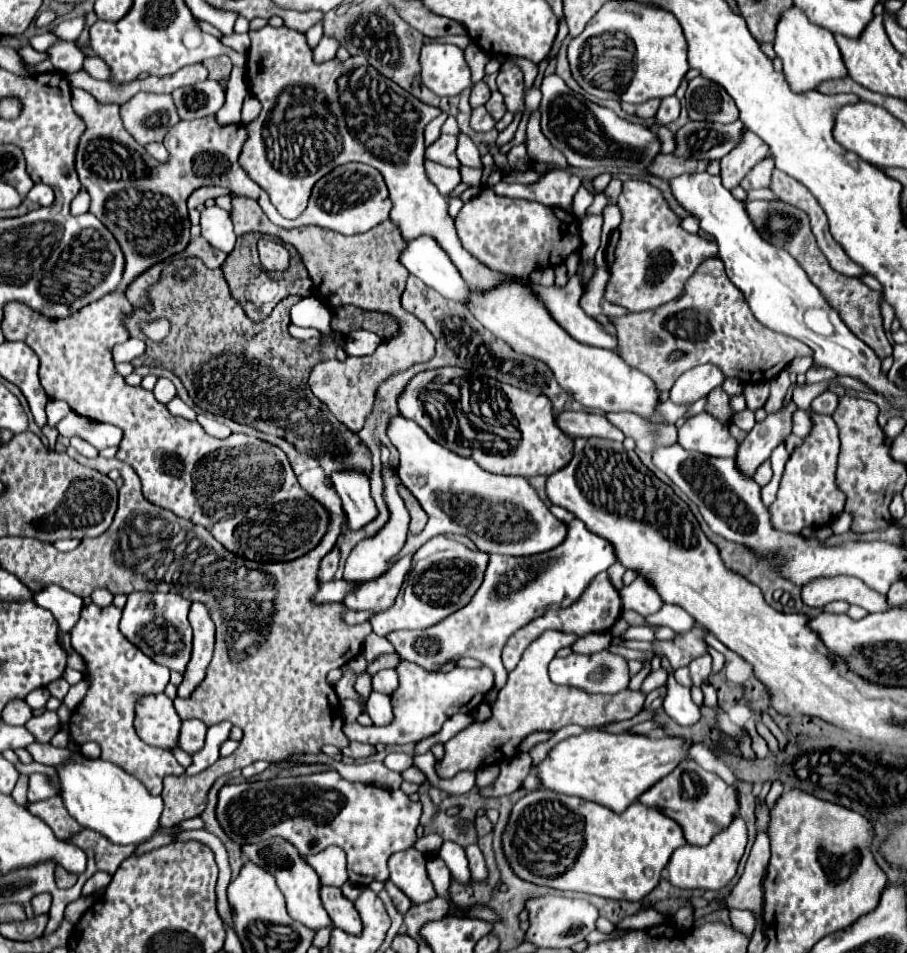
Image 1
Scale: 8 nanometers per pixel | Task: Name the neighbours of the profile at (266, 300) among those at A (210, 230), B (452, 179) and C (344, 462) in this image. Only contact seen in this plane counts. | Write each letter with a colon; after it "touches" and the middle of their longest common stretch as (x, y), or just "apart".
A: touches (234, 245)
B: apart
C: touches (243, 309)

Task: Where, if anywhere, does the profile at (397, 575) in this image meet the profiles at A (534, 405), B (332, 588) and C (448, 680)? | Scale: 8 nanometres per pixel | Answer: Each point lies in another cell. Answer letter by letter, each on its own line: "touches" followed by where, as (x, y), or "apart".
A: apart
B: touches (352, 588)
C: apart

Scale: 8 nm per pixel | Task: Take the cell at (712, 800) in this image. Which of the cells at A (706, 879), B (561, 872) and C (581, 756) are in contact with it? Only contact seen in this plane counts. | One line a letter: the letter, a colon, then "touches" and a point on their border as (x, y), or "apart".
A: touches (713, 836)
B: touches (666, 816)
C: touches (661, 778)

